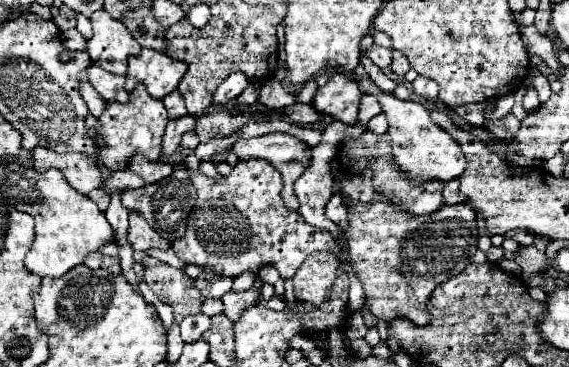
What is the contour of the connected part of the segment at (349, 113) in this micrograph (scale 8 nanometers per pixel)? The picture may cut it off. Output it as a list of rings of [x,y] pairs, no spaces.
[[[334,72],[328,82],[318,88],[312,106],[324,116],[342,120],[344,124],[356,124],[360,96],[362,94],[352,78]]]

